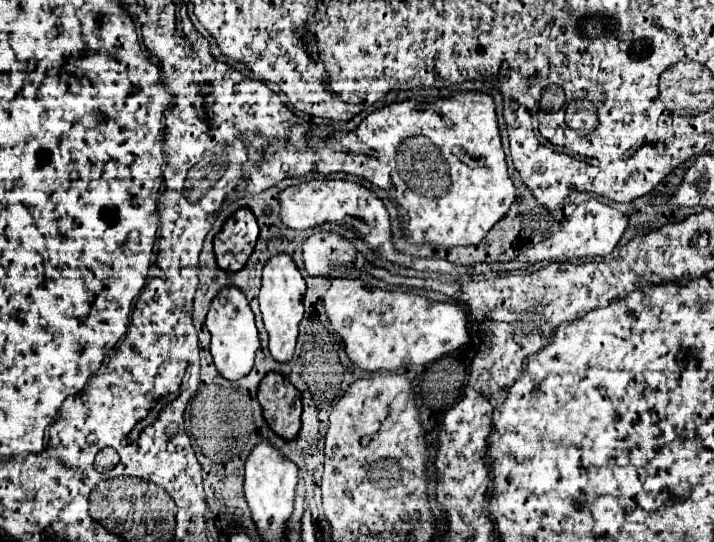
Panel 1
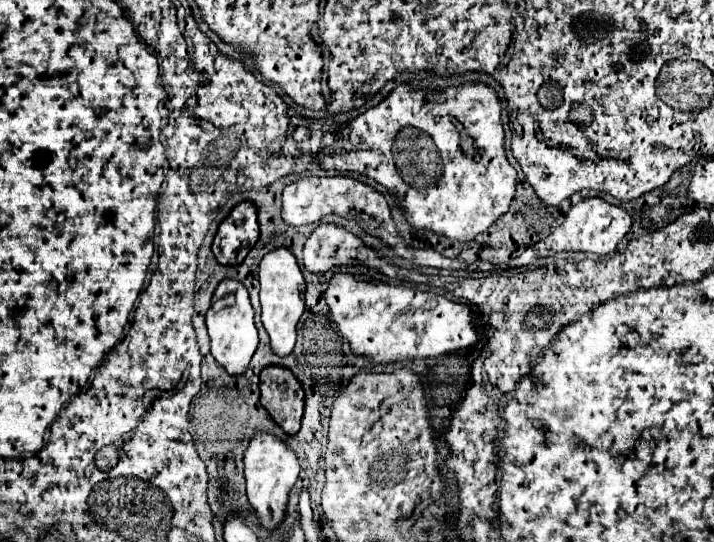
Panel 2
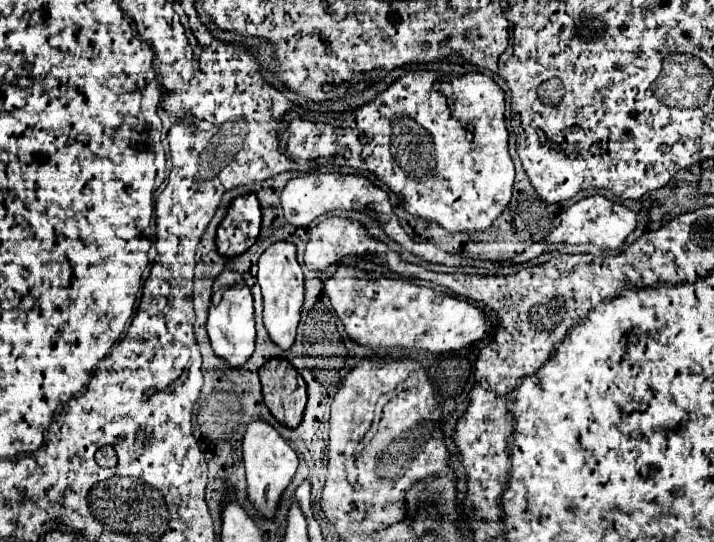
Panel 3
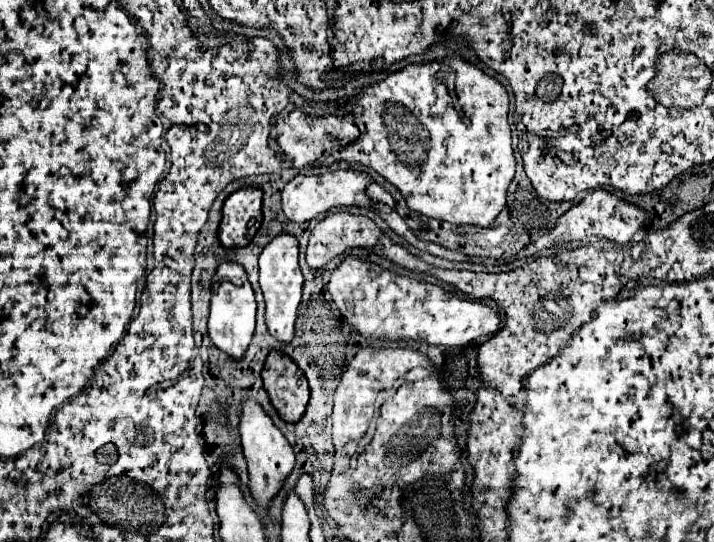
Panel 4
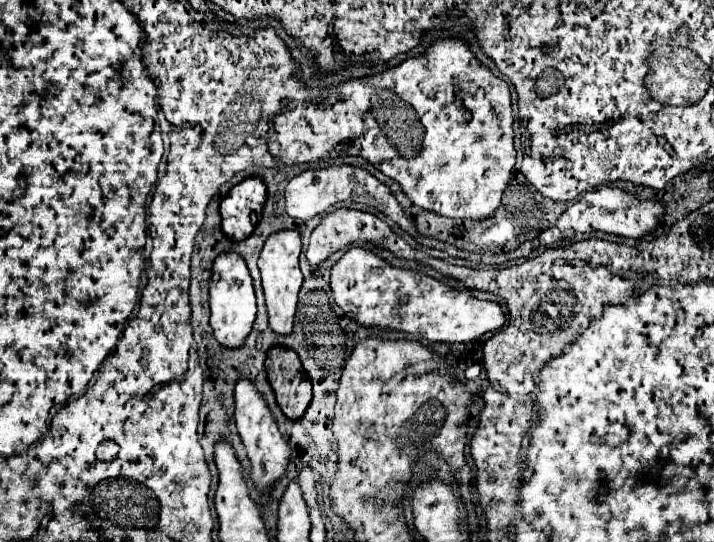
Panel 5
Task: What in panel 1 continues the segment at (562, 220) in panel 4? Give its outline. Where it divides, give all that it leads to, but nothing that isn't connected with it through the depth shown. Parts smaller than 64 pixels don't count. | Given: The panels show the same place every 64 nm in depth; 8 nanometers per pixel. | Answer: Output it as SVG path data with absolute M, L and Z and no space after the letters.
M586 200L576 206L576 210L570 214L566 224L548 240L542 240L540 244L534 244L530 250L532 262L538 260L570 260L570 258L582 258L582 256L608 256L620 242L622 234L628 228L628 216L612 206L604 206L598 200Z

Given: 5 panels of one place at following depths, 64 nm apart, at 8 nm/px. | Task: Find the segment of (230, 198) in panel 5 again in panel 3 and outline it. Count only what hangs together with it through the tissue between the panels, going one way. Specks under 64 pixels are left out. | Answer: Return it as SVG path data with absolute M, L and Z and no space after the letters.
M242 194L232 200L224 220L218 226L216 244L218 252L224 256L236 256L246 252L260 232L262 210L256 194Z

